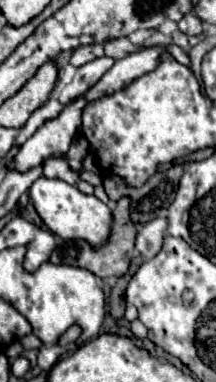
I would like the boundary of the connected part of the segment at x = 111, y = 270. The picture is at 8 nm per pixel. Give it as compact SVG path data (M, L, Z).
M120 198L116 202L116 206L112 210L112 228L110 228L110 236L108 236L106 244L94 248L86 240L60 240L56 250L50 256L50 262L52 264L68 264L68 266L86 268L92 274L96 274L98 278L122 276L128 270L128 264L134 256L134 238L136 238L136 226L128 218L128 208L130 208L128 198Z

